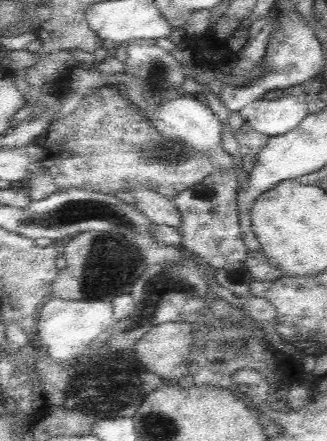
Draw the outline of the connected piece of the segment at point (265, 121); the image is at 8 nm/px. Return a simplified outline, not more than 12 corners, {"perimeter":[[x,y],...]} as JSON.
{"perimeter":[[305,92],[261,98],[239,113],[262,135],[281,136],[310,114]]}

